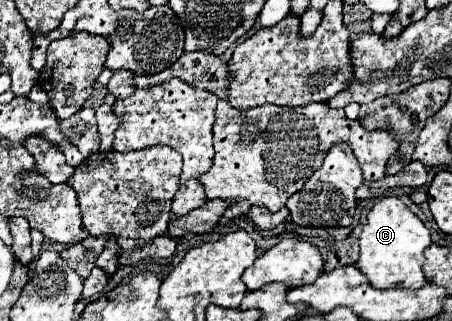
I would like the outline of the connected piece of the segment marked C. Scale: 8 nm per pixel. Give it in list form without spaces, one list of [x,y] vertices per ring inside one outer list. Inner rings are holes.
[[[387,197],[373,205],[367,215],[359,239],[359,259],[355,267],[365,273],[367,281],[375,289],[421,289],[425,285],[423,251],[431,245],[429,229],[421,219],[403,205],[399,197]]]

